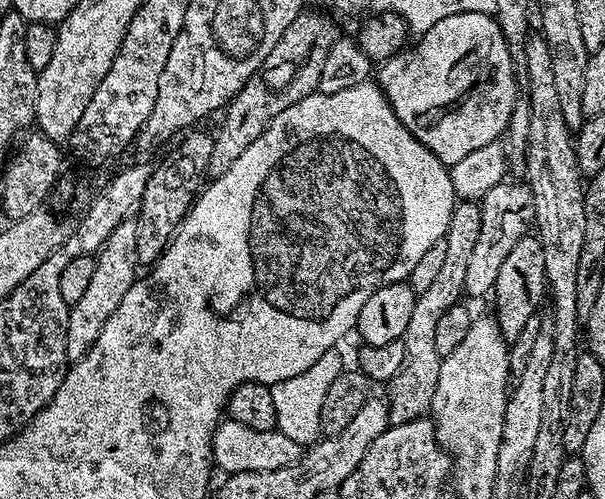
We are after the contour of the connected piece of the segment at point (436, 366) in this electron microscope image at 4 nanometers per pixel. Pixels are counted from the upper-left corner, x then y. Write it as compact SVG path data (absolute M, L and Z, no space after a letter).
M462 200L454 203L453 213L449 219L449 228L445 231L446 258L435 282L431 282L431 286L427 286L427 290L417 293L415 311L407 321L407 330L401 336L405 347L403 364L387 384L390 425L407 424L412 420L420 420L432 409L435 386L439 386L439 370L443 359L439 350L435 350L435 330L439 318L443 318L445 311L458 304L462 299L467 276L467 261L471 255L471 246L475 246L475 238L479 236L480 225L481 205L478 201Z

